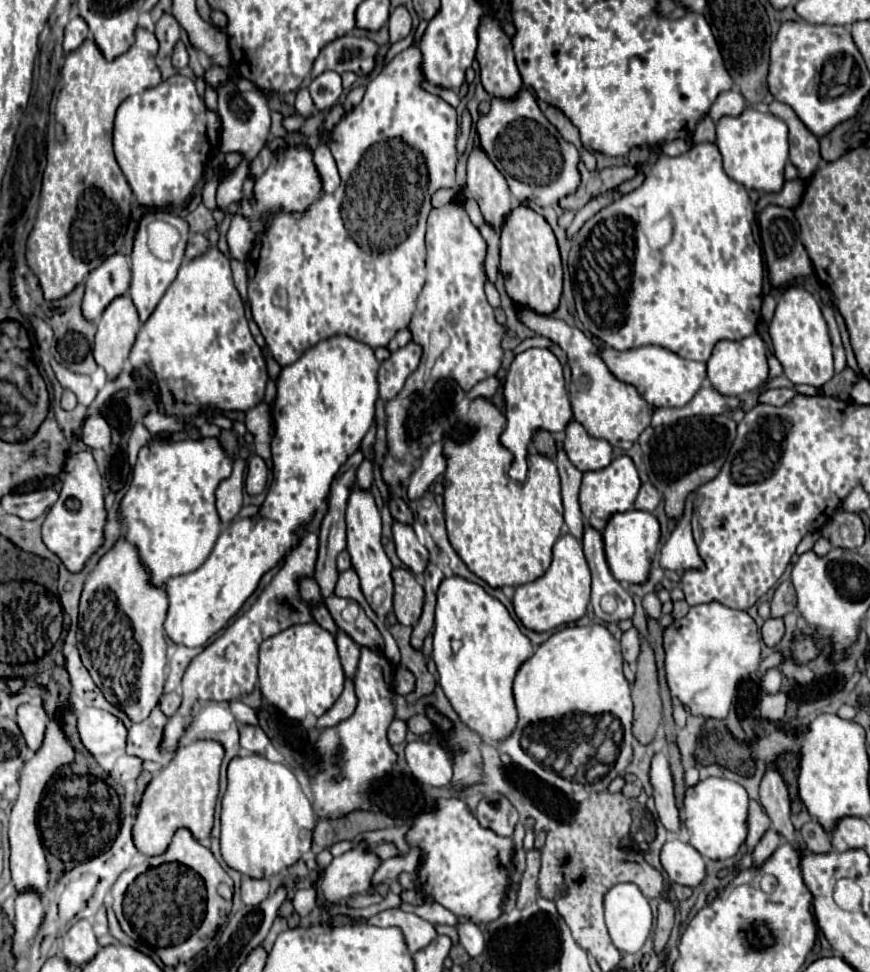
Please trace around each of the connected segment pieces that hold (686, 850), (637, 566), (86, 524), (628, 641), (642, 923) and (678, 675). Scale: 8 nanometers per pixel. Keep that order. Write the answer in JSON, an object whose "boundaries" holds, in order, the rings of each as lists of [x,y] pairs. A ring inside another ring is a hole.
{"boundaries":[[[[670,838],[662,846],[660,864],[674,884],[696,888],[706,876],[704,858],[700,856],[700,852],[694,846],[680,842],[678,838]]],[[[628,510],[628,512],[618,512],[614,514],[604,532],[604,554],[606,562],[610,566],[612,576],[618,582],[630,582],[630,584],[642,584],[648,578],[650,572],[650,560],[658,550],[660,542],[660,524],[658,520],[644,510]]],[[[88,450],[72,454],[64,464],[64,480],[62,490],[58,492],[58,500],[48,510],[48,516],[42,526],[42,540],[44,544],[60,556],[64,566],[72,572],[82,570],[84,562],[90,558],[92,552],[96,552],[102,546],[104,534],[104,522],[106,522],[106,510],[104,510],[104,494],[102,494],[102,476],[96,468],[96,462]],[[76,498],[80,502],[78,510],[68,510],[66,500]]],[[[634,628],[626,630],[626,632],[622,634],[622,638],[620,638],[620,646],[622,646],[622,656],[624,656],[624,660],[626,660],[628,664],[634,664],[636,658],[638,658],[638,652],[640,652],[640,634],[638,634]]],[[[632,882],[614,884],[604,894],[604,918],[606,918],[606,926],[608,926],[608,932],[610,932],[614,946],[620,952],[628,952],[628,954],[634,954],[644,946],[644,942],[652,930],[652,920],[654,920],[648,900],[640,892],[640,888]]],[[[716,600],[708,602],[708,604],[690,606],[690,610],[684,618],[674,620],[668,628],[664,628],[664,652],[666,652],[664,670],[666,670],[666,682],[670,688],[670,694],[674,698],[678,698],[692,716],[724,720],[732,706],[732,700],[736,694],[736,684],[742,678],[756,672],[756,668],[760,664],[758,626],[748,616],[748,612],[728,608]]]]}

